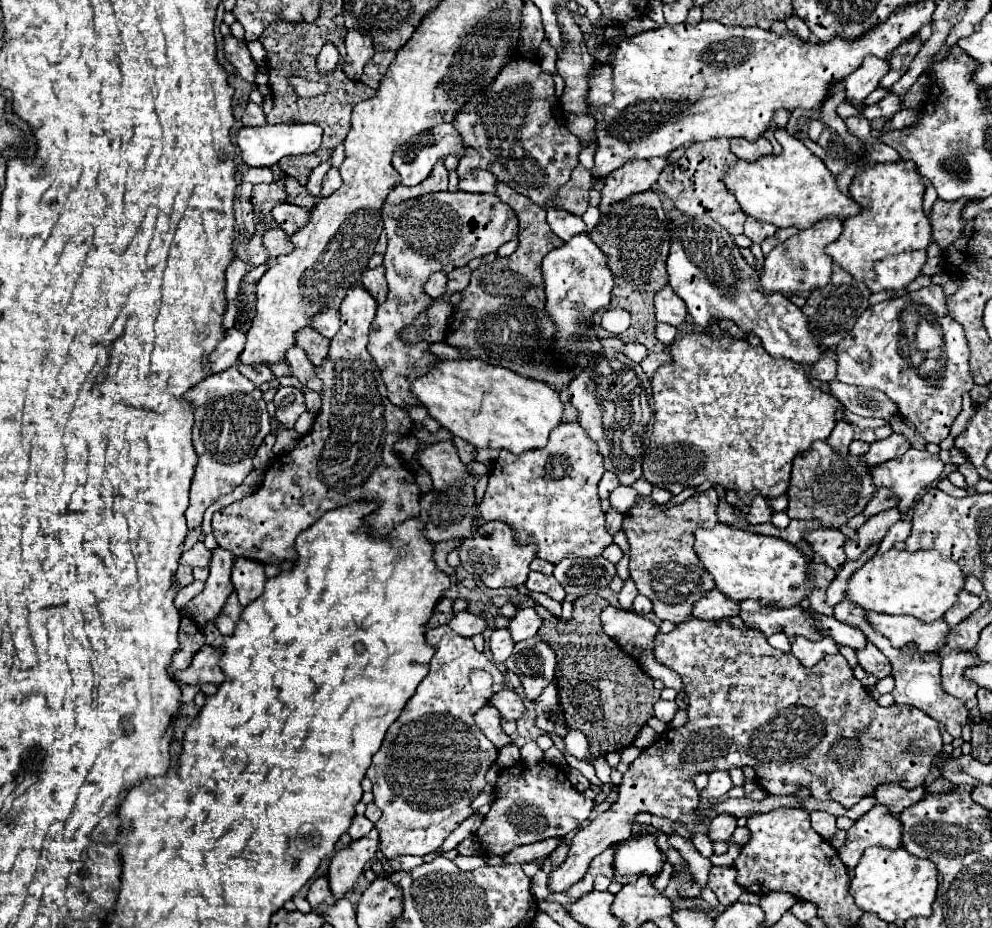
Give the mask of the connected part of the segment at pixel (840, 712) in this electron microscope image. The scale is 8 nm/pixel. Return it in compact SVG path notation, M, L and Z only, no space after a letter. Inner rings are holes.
M732 616L728 620L688 620L688 622L682 622L678 624L670 634L662 634L658 632L656 634L656 640L654 640L654 648L652 648L652 654L656 656L656 660L664 666L668 666L670 670L678 672L680 678L684 680L684 692L688 696L688 722L678 728L678 730L666 730L650 748L642 750L640 756L628 766L628 772L622 776L622 784L618 786L618 796L616 800L610 804L610 808L606 812L602 812L600 816L596 816L594 820L590 820L588 826L584 826L582 830L578 830L572 838L572 846L570 846L570 852L564 860L564 864L554 870L548 878L548 886L552 892L564 892L568 890L574 882L582 880L582 876L586 874L590 862L594 856L598 856L600 852L604 852L608 846L612 844L618 844L618 842L624 842L630 838L630 830L632 830L632 824L636 820L636 814L640 812L650 812L650 814L656 814L656 816L664 816L672 822L696 822L700 812L700 796L698 796L698 790L694 786L694 776L698 772L714 772L714 770L730 770L730 768L740 768L740 766L750 766L756 770L756 778L758 778L758 784L762 784L762 788L770 794L792 794L798 786L808 786L812 790L812 796L818 798L818 800L836 800L840 802L842 806L850 808L852 804L856 804L862 796L870 796L872 794L872 788L878 788L880 784L884 782L896 782L900 784L902 788L916 788L916 786L922 786L926 776L930 774L930 766L932 766L932 760L936 758L936 754L940 754L942 750L942 736L940 736L940 728L938 728L938 722L932 720L928 714L920 712L918 708L912 708L908 704L892 704L888 708L882 708L870 694L868 690L864 688L864 684L860 680L854 678L852 674L852 668L848 666L846 658L842 654L836 654L836 656L826 656L824 660L820 660L820 664L812 666L812 668L804 668L796 658L794 654L784 654L784 652L778 652L776 648L772 648L766 640L766 636L762 632L756 632L756 628L746 628L746 624L740 620L740 616Z

